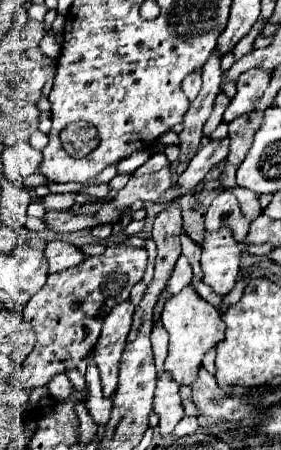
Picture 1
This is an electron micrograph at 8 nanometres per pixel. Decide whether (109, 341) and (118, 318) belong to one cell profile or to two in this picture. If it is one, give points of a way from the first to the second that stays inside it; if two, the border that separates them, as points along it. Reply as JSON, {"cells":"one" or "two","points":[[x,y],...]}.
{"cells":"one","points":[[120,330]]}

